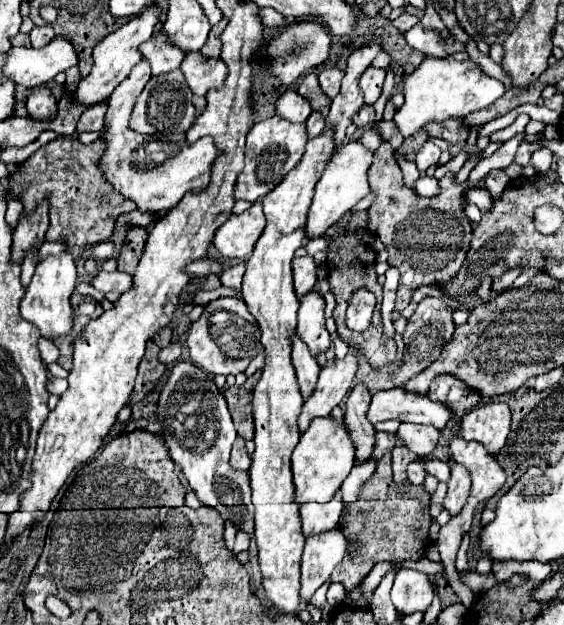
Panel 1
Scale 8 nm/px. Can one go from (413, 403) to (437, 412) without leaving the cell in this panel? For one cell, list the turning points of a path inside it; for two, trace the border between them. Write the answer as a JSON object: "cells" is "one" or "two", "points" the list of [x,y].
{"cells":"one","points":[[425,406]]}

